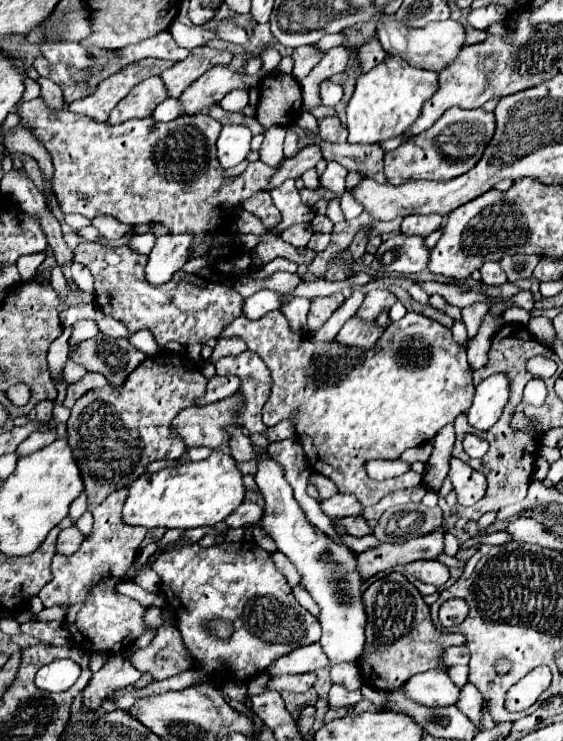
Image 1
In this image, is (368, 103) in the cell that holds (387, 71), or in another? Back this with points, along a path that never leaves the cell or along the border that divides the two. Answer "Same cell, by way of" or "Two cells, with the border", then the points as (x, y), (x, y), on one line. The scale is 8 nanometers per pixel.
Same cell, by way of (381, 86)

